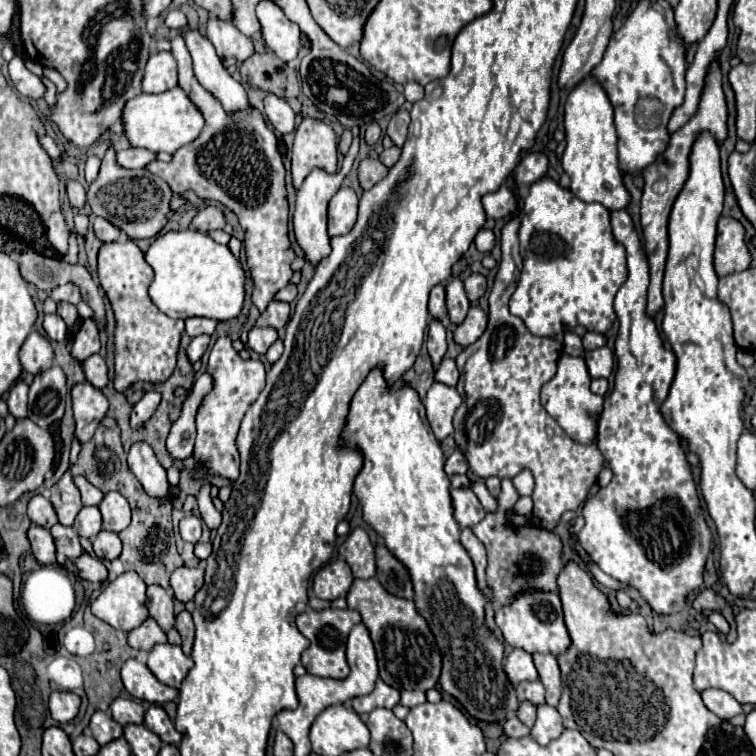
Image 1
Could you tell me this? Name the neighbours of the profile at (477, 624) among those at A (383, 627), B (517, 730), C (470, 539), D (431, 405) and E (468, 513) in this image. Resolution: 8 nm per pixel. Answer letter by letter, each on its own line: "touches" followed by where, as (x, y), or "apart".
A: touches (433, 636)
B: touches (507, 718)
C: touches (471, 560)
D: touches (429, 423)
E: touches (453, 509)

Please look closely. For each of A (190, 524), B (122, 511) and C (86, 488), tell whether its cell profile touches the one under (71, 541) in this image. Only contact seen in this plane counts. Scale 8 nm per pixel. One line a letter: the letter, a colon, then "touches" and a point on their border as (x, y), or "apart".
A: apart
B: apart
C: apart

